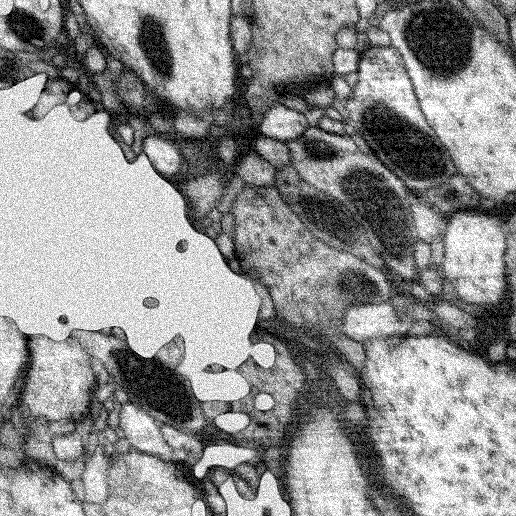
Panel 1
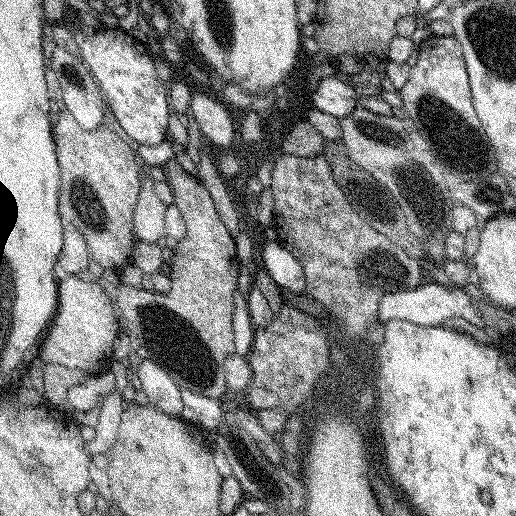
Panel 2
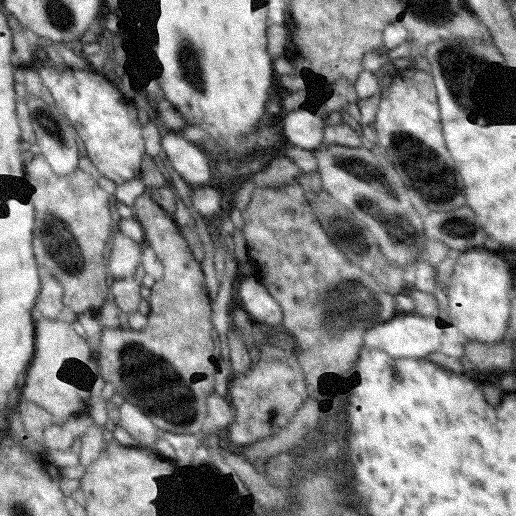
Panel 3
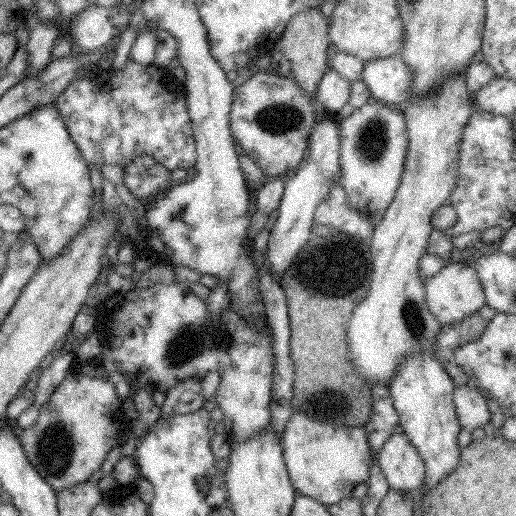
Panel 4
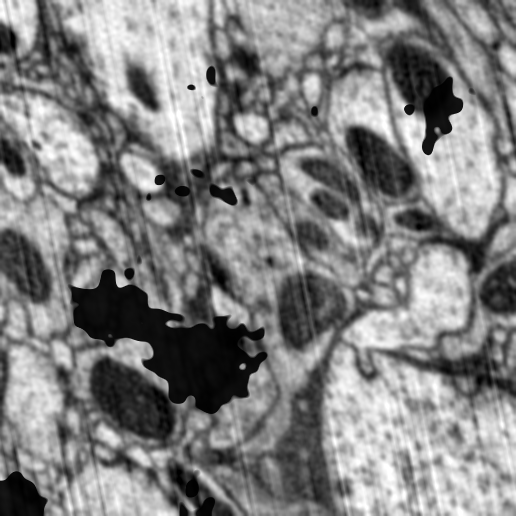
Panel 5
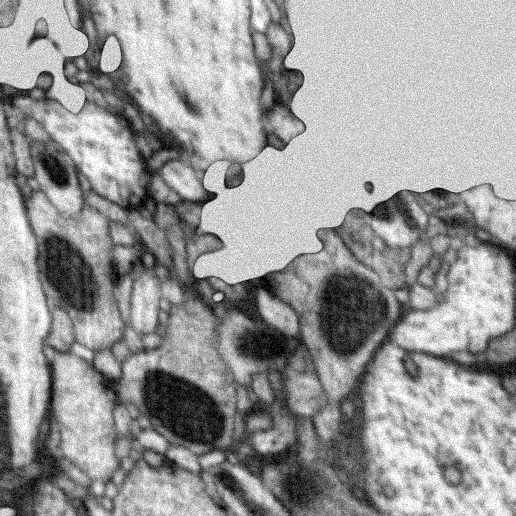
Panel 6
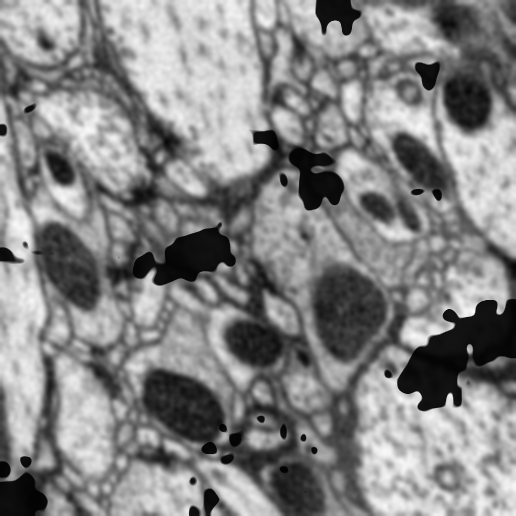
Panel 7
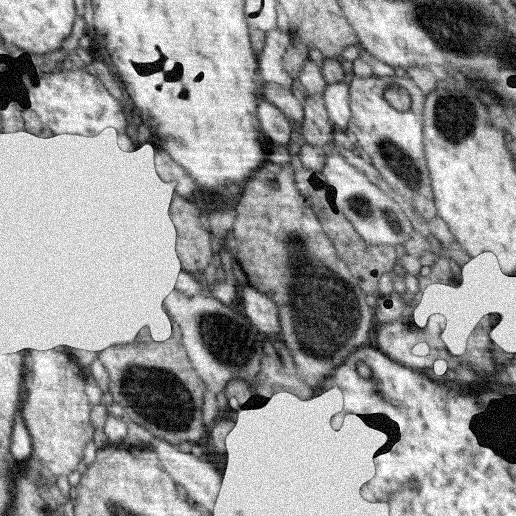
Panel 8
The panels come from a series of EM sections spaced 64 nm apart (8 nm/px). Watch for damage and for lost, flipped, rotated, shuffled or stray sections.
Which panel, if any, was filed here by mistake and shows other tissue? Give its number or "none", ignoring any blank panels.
4

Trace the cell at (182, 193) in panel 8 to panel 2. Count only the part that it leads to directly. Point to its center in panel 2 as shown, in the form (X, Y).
(215, 122)

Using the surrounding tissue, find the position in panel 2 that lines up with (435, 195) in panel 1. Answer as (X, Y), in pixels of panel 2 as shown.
(477, 189)

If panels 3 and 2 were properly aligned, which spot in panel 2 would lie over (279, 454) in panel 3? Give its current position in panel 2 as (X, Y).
(301, 419)

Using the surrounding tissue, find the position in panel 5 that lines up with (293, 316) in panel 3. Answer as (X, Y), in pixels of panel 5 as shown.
(259, 319)

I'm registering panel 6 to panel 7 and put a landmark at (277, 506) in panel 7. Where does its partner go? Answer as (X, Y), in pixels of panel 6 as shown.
(283, 508)

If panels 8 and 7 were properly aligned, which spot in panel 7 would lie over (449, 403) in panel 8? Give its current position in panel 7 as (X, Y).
(477, 395)

